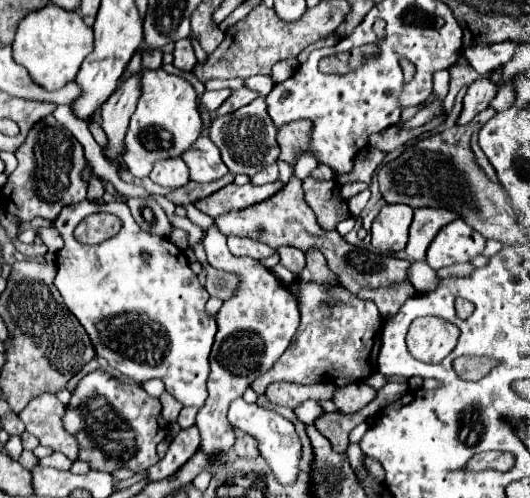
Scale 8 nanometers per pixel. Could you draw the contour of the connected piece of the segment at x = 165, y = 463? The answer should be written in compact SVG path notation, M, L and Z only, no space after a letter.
M197 426L181 430L173 438L173 442L171 442L165 458L161 458L155 466L147 468L147 480L155 482L155 480L163 480L163 478L175 474L197 452L199 444L201 444L201 440L199 440Z

